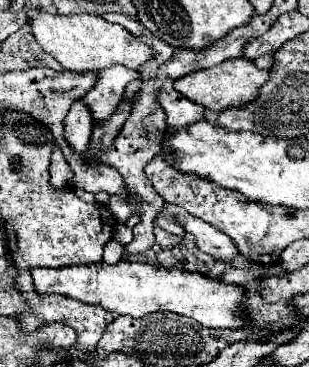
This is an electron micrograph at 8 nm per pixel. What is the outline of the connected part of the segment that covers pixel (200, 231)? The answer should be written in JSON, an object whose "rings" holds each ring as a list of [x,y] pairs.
{"rings":[[[184,215],[184,217],[176,217],[176,219],[180,225],[184,225],[184,229],[188,233],[192,233],[196,237],[196,245],[204,253],[210,253],[214,259],[232,261],[238,255],[238,249],[234,247],[232,239],[228,239],[228,235],[224,235],[210,223],[202,221],[198,217],[192,217],[192,215]]]}

